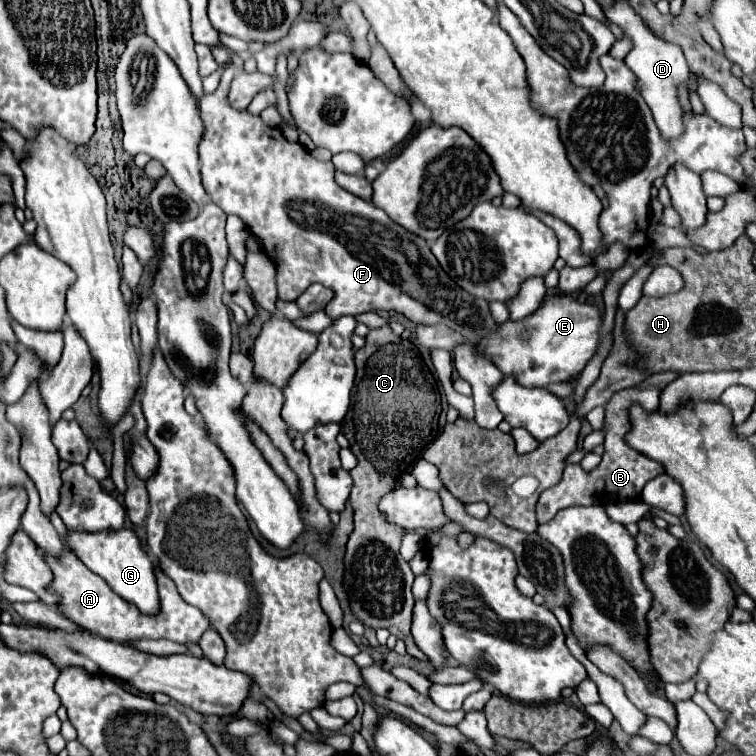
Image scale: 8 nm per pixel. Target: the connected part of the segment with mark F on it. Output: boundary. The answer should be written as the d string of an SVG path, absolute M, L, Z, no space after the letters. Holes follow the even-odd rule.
M223 73L223 77L221 77L221 85L217 87L217 91L211 93L211 95L203 95L203 99L199 101L201 117L203 117L203 123L205 123L205 137L203 137L201 145L199 145L203 187L209 191L211 201L213 201L215 205L219 205L225 213L239 215L239 217L243 219L243 223L249 227L249 231L251 231L255 237L259 237L259 241L263 243L263 251L269 255L269 259L273 259L275 269L277 269L277 293L279 293L279 299L283 299L283 301L295 301L309 285L321 283L321 285L325 285L327 289L333 291L333 299L331 299L331 301L327 303L327 307L325 307L325 313L327 313L331 319L339 319L339 317L343 317L345 313L355 313L355 315L359 315L359 313L365 313L365 311L377 311L377 309L391 311L391 309L393 309L395 313L403 313L407 319L411 319L411 321L415 321L415 323L419 323L419 325L437 325L437 323L445 323L445 325L451 327L451 329L459 329L459 333L467 333L467 337L473 337L473 335L475 335L475 337L483 337L483 333L489 333L491 329L495 329L497 323L493 321L493 317L491 317L491 313L489 313L487 301L483 301L483 299L479 299L479 297L473 297L473 295L467 295L467 291L459 289L459 285L439 267L439 261L433 257L433 253L431 253L431 249L427 247L425 239L421 239L421 237L409 233L407 229L403 229L401 225L397 225L395 221L391 221L389 215L387 215L385 211L381 211L379 207L375 207L371 201L363 201L363 199L355 197L353 193L341 189L341 187L335 183L335 179L333 179L335 167L333 167L331 161L327 161L327 163L325 163L325 161L317 161L317 159L311 157L311 155L307 153L307 149L303 149L299 143L289 143L289 141L283 137L283 133L281 133L279 127L267 127L267 125L261 121L261 117L255 117L255 115L249 115L247 111L239 111L239 109L231 107L229 101L227 101L227 89L229 89L229 85L223 85L223 79L227 79L225 73ZM473 315L477 315L477 317L481 319L481 325L473 325L473 323L469 321L469 317L473 317Z

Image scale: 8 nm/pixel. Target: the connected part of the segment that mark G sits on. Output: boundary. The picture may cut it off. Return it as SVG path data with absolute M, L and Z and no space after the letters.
M121 529L119 533L69 533L69 545L87 569L105 579L107 585L123 597L123 601L133 603L143 615L159 613L159 593L151 559L141 549L139 539L131 529Z

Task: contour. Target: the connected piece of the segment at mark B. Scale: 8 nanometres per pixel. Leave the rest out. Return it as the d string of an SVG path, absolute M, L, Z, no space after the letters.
M667 371L653 374L643 381L639 387L631 387L625 389L623 393L615 393L615 397L611 397L611 401L605 407L605 453L603 453L603 461L593 469L593 471L583 471L581 465L567 465L563 479L555 485L549 487L547 491L541 493L535 513L537 513L537 521L539 525L551 521L551 517L555 517L557 511L571 507L571 505L597 505L597 503L609 503L609 501L639 501L641 497L641 489L647 481L651 481L653 477L665 473L663 465L649 459L647 455L631 449L625 441L625 435L631 429L631 419L629 419L629 409L635 403L649 403L649 413L653 413L659 405L659 393L661 387L665 387L667 383L671 383L680 376L675 371Z

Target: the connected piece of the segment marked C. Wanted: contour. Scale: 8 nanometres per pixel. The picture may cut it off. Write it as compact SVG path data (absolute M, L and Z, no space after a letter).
M389 325L373 329L367 335L367 345L355 353L355 365L355 389L351 393L347 419L341 427L351 443L351 451L359 459L359 465L349 471L353 477L353 493L349 501L355 511L355 529L349 537L345 553L345 589L351 601L351 611L363 625L379 629L383 623L383 627L387 627L395 637L405 641L411 657L429 661L411 637L411 617L415 605L411 595L413 573L409 563L399 555L403 533L399 527L387 525L387 521L379 517L377 503L387 489L395 487L397 477L411 467L411 461L419 459L423 447L437 435L441 397L437 383L423 363L417 347L411 341L405 343L395 337Z

